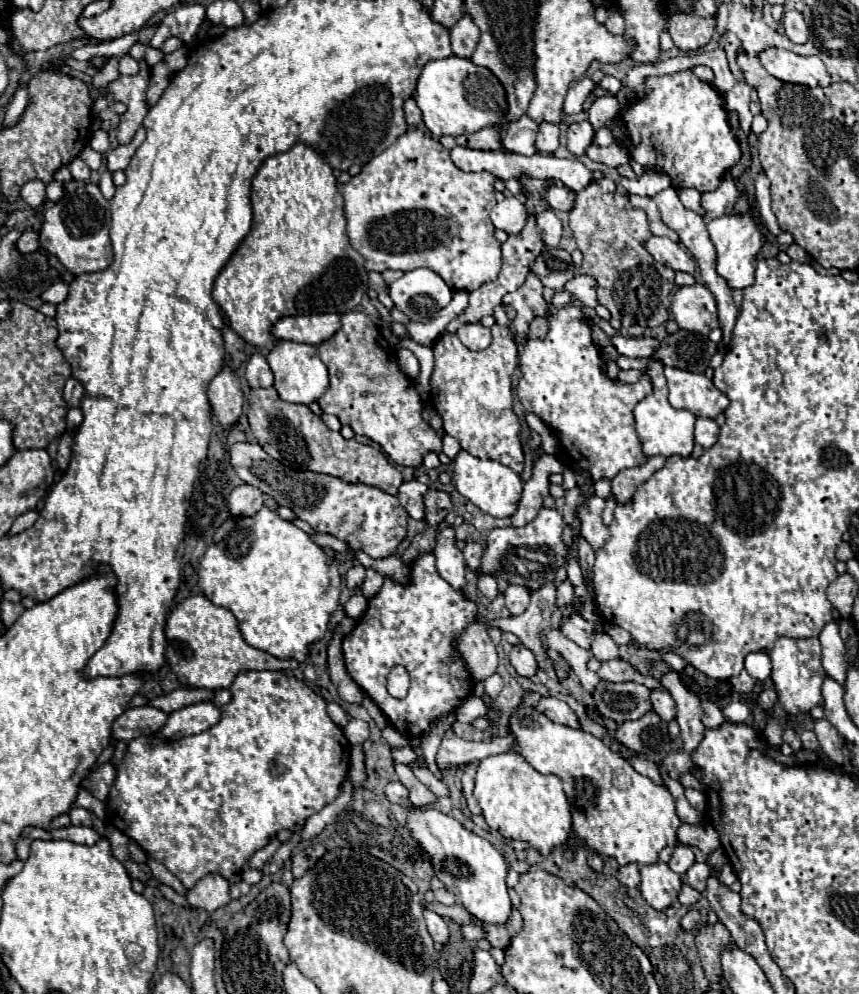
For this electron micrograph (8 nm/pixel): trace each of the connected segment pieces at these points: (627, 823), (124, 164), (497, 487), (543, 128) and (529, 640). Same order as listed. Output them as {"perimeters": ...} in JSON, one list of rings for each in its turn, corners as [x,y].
{"perimeters":[[[[524,706],[510,716],[510,730],[516,734],[518,744],[516,752],[526,758],[526,762],[540,774],[554,774],[564,782],[564,792],[570,802],[572,812],[572,830],[580,840],[584,840],[592,850],[602,856],[616,858],[620,866],[628,862],[636,864],[654,864],[658,852],[666,846],[676,846],[676,830],[680,828],[680,818],[676,814],[676,800],[666,790],[666,786],[652,782],[648,776],[638,774],[618,752],[612,752],[600,738],[574,730],[562,724],[550,722],[544,714],[536,712],[532,706]]],[[[140,128],[134,136],[134,140],[128,144],[128,146],[118,146],[116,150],[112,150],[106,158],[106,168],[108,172],[116,172],[116,170],[126,170],[128,168],[128,160],[132,160],[136,148],[144,142],[144,136],[146,136],[146,130]]],[[[458,452],[458,456],[452,462],[454,474],[452,480],[458,488],[458,492],[474,502],[482,512],[494,516],[494,518],[508,518],[516,512],[520,494],[522,494],[522,480],[516,472],[512,472],[508,466],[494,462],[494,460],[480,460],[476,456],[470,456],[468,452]]],[[[540,124],[536,136],[536,150],[542,154],[554,154],[558,148],[558,126],[556,124]]],[[[562,566],[556,572],[554,582],[542,586],[540,590],[532,592],[530,598],[530,606],[526,608],[524,614],[520,616],[510,616],[510,618],[500,618],[489,621],[488,626],[502,628],[506,632],[516,634],[522,644],[536,656],[540,668],[544,670],[544,662],[546,662],[546,646],[542,642],[542,632],[548,628],[550,616],[554,612],[554,604],[556,604],[556,586],[566,580],[566,566]]]]}

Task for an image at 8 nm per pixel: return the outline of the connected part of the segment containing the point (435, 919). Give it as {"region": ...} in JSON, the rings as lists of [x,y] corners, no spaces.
{"region":[[[426,910],[424,918],[426,918],[426,926],[428,926],[428,932],[430,932],[432,940],[438,946],[446,944],[446,940],[448,940],[448,924],[446,924],[446,920],[442,916],[438,916],[436,912],[432,912],[432,910]]]}

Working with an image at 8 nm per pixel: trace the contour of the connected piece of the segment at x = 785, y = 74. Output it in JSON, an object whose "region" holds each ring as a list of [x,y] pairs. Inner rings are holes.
{"region":[[[770,46],[758,54],[762,66],[768,74],[776,76],[778,80],[804,84],[804,86],[828,86],[830,76],[826,72],[824,62],[818,56],[798,56],[784,48]]]}

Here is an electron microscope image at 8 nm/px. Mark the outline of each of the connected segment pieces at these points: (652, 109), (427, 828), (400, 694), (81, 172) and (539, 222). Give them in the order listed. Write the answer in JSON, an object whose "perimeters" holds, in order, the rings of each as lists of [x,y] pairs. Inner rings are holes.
{"perimeters":[[[[690,70],[672,76],[648,78],[646,96],[630,104],[628,110],[620,114],[624,126],[628,128],[628,150],[632,160],[640,162],[650,170],[670,174],[676,188],[696,188],[700,192],[714,190],[720,184],[722,174],[740,160],[740,146],[730,132],[730,126],[726,122],[726,110],[722,104],[722,96],[710,84],[700,82]]],[[[398,780],[390,782],[386,786],[386,798],[392,804],[400,804],[408,810],[406,828],[412,832],[412,838],[418,842],[418,846],[430,858],[436,878],[450,892],[454,892],[456,898],[478,920],[490,922],[490,924],[504,924],[512,910],[512,904],[508,898],[508,888],[504,882],[506,872],[508,872],[508,862],[504,860],[504,856],[486,838],[470,832],[456,818],[442,814],[438,810],[412,806],[408,800],[408,788]]],[[[396,666],[388,676],[388,692],[394,698],[404,698],[408,692],[408,672],[402,666]]],[[[80,158],[72,160],[72,162],[68,164],[68,170],[70,170],[72,178],[74,178],[74,180],[78,180],[78,182],[84,182],[84,180],[88,180],[88,178],[90,178],[90,168],[88,168]]],[[[546,210],[542,214],[536,216],[536,226],[538,226],[538,232],[544,240],[544,244],[548,248],[556,248],[562,240],[562,222],[560,218],[552,212],[552,210]]]]}

